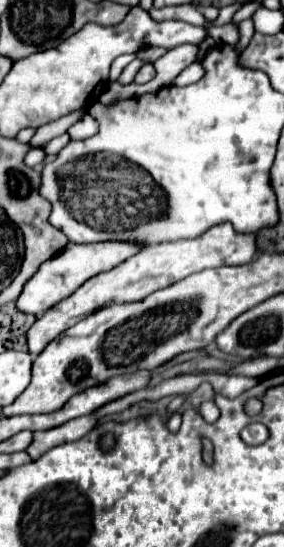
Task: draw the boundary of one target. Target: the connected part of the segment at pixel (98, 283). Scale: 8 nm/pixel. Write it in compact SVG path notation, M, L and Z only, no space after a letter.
M221 223L205 235L199 235L197 239L179 239L179 241L167 241L145 247L145 251L129 257L121 265L117 265L111 271L99 273L85 281L71 297L63 299L55 307L51 307L41 319L35 321L35 325L27 333L29 341L29 353L39 355L47 343L51 343L59 333L73 327L81 317L87 317L89 313L101 309L103 305L111 303L127 303L127 301L141 301L149 293L157 289L165 289L181 279L185 279L191 273L197 273L201 269L209 267L221 267L221 265L243 265L249 263L257 253L257 241L255 235L241 235L233 229L231 223Z

